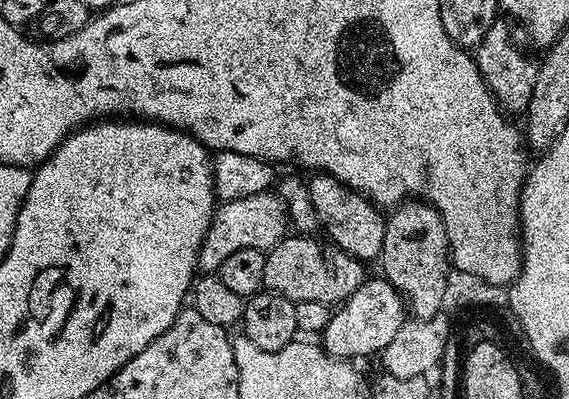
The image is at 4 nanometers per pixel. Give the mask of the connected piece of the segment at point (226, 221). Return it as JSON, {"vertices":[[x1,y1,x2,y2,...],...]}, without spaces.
{"vertices":[[264,193,253,197,241,197,241,201,219,203,207,235,199,247,198,270,203,273,218,272,221,261,226,261,232,253,237,253,240,249,268,252,283,240,288,231,287,205,276,194]]}

